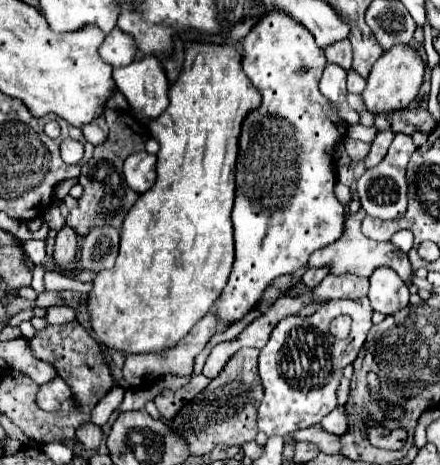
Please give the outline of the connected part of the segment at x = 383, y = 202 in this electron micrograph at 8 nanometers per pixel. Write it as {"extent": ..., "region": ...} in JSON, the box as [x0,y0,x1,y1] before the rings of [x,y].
{"extent":[357,133,415,219],"region":[[[397,133],[385,159],[375,167],[365,169],[365,173],[357,179],[357,195],[359,195],[361,205],[367,211],[367,215],[379,217],[379,219],[397,219],[399,215],[403,215],[403,211],[407,211],[405,169],[407,169],[407,163],[409,163],[409,157],[413,155],[413,151],[415,151],[415,145],[413,145],[411,137]]]}

